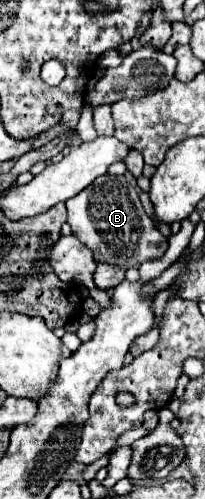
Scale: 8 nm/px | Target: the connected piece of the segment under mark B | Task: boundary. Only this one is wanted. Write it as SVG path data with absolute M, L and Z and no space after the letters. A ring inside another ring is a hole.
M98 177L88 189L68 199L66 209L72 233L78 235L84 245L92 247L96 261L108 261L128 269L138 267L146 259L162 257L166 251L164 243L160 243L162 233L144 213L138 193L134 187L128 185L126 177Z

